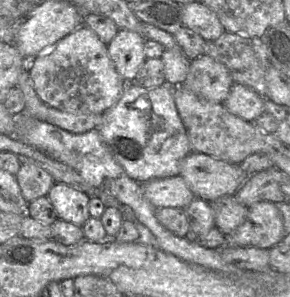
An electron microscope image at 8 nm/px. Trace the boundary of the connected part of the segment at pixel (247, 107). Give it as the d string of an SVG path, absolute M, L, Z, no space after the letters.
M234 84L223 105L232 114L253 123L265 112L265 100L265 97L253 89L244 85Z

